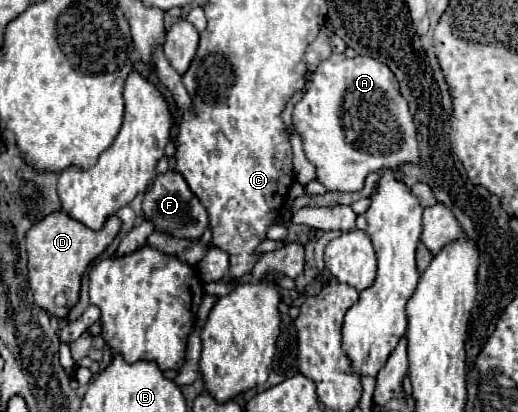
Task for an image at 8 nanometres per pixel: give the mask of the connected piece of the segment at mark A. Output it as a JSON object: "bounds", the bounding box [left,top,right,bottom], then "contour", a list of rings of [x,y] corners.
{"bounds":[292,54,418,192],"contour":[[[332,54],[328,60],[324,60],[312,74],[310,88],[294,106],[292,124],[302,138],[306,158],[316,166],[316,178],[328,190],[356,192],[364,186],[364,178],[370,172],[376,172],[386,166],[418,162],[416,126],[408,110],[408,104],[400,94],[398,80],[388,66],[368,56],[346,58],[344,54]]]}

